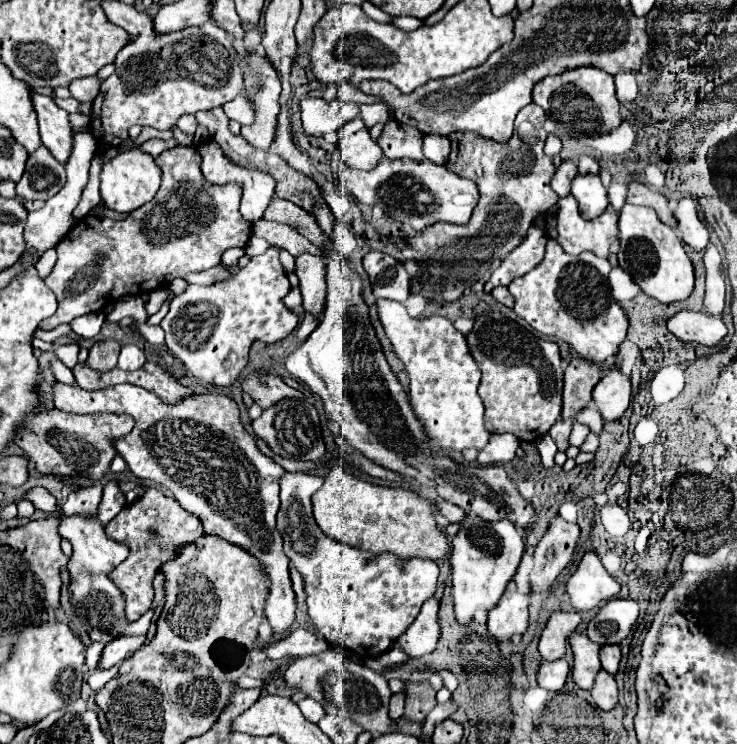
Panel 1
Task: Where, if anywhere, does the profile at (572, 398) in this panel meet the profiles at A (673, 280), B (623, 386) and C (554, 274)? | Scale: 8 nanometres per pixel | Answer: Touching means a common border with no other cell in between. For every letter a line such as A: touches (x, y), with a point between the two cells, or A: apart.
A: apart
B: touches (593, 388)
C: touches (586, 360)

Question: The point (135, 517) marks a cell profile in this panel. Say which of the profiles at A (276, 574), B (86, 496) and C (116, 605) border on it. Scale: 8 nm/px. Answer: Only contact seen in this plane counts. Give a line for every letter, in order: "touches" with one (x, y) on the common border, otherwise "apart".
A: touches (190, 513)
B: apart
C: touches (116, 567)

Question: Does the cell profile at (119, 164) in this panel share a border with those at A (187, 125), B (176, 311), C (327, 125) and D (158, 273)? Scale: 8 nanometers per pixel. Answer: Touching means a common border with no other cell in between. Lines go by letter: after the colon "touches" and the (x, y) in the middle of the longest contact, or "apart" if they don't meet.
A: apart
B: apart
C: apart
D: touches (157, 190)

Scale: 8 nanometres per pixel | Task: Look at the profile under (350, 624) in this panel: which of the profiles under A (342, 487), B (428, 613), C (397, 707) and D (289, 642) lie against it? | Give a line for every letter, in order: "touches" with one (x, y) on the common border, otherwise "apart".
A: touches (352, 545)
B: touches (415, 618)
C: apart
D: touches (320, 635)

